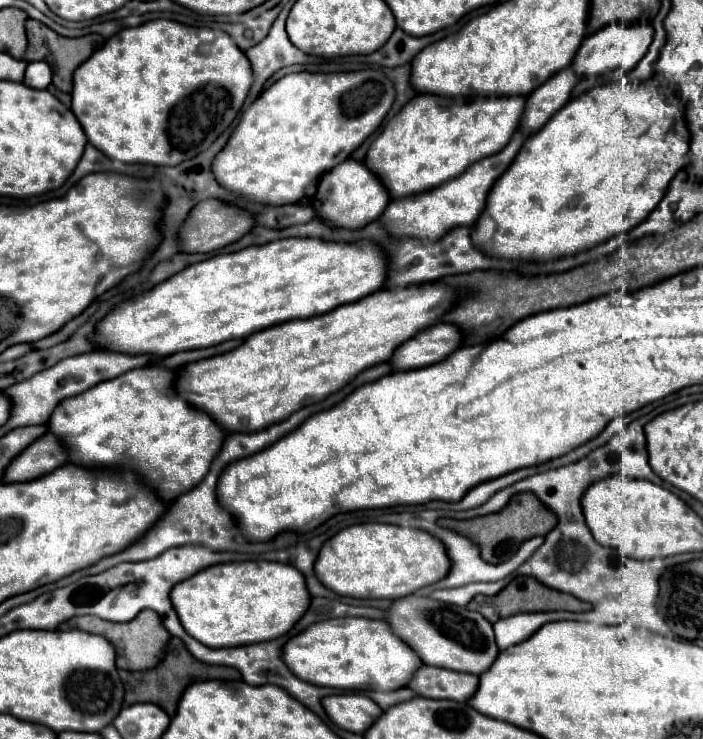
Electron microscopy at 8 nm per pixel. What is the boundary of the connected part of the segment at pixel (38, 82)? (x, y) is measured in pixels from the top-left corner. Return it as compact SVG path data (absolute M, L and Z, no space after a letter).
M34 61L34 63L28 63L28 69L26 69L26 77L24 77L24 83L28 87L34 87L34 89L46 89L52 81L52 71L48 67L48 63L44 61Z

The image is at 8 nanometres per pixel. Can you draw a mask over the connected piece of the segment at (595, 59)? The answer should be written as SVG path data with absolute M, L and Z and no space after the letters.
M652 21L642 23L640 27L624 27L624 23L612 23L612 27L604 27L604 31L596 31L582 41L570 67L578 73L578 77L600 75L600 73L606 73L606 71L612 71L618 67L632 69L648 51L652 37L654 37Z

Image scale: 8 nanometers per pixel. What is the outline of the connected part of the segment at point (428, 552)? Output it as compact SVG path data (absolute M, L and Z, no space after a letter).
M360 523L338 531L324 541L314 563L318 581L330 591L356 599L398 599L426 585L432 585L450 571L450 559L444 545L420 529Z

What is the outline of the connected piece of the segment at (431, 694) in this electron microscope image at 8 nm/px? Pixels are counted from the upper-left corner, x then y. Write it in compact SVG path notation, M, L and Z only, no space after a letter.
M422 665L420 669L416 669L406 687L428 699L468 701L478 689L478 675Z

